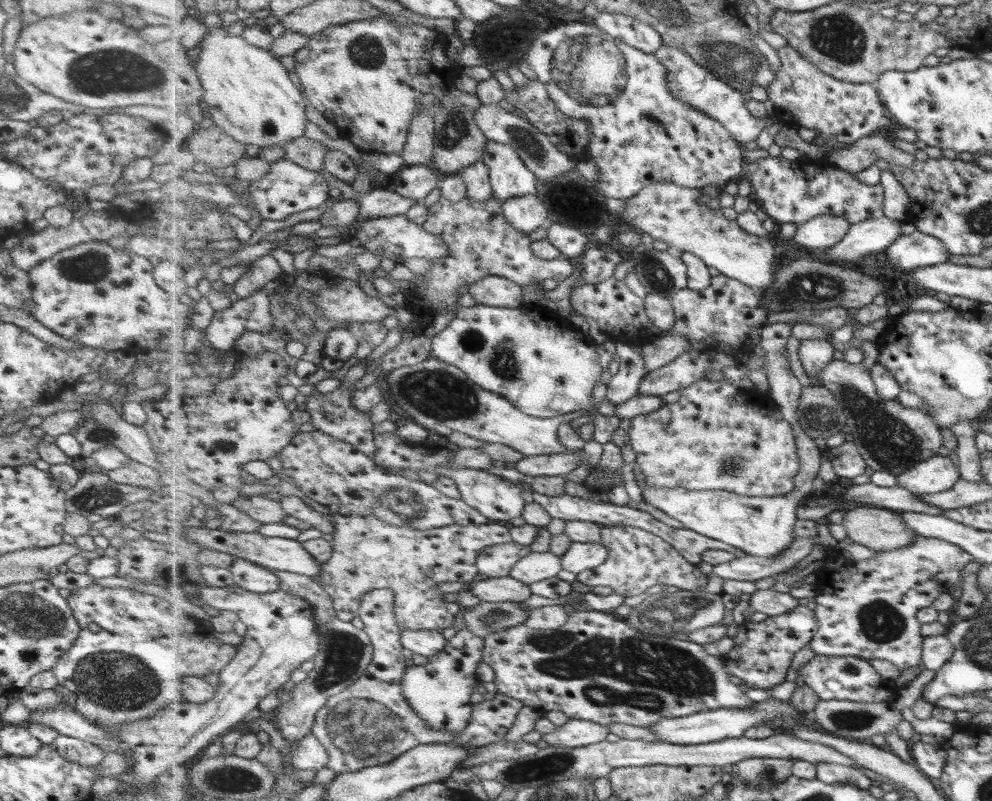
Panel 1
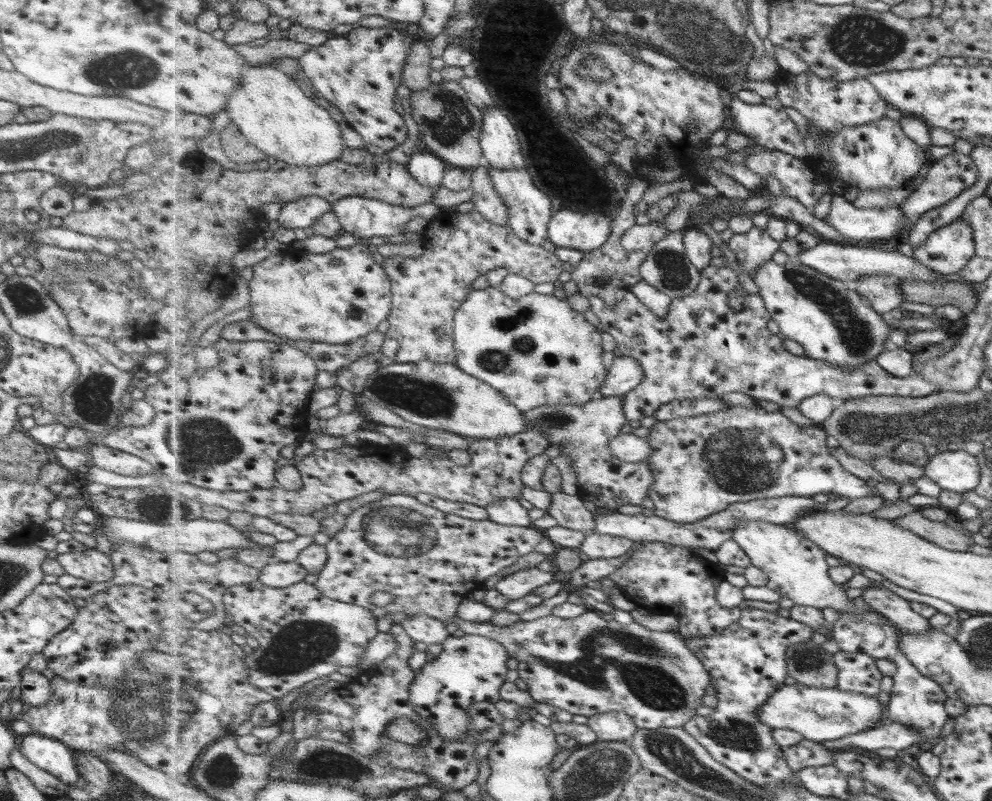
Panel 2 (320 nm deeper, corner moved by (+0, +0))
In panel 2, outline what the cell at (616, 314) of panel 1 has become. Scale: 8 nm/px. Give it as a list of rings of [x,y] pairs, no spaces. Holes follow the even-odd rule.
[[[709,266],[701,272],[701,283],[695,293],[672,300],[671,310],[665,320],[657,318],[632,291],[626,292],[625,299],[617,307],[609,307],[605,300],[591,296],[591,310],[599,318],[603,332],[614,336],[621,355],[639,361],[643,367],[642,383],[627,394],[622,395],[625,417],[629,421],[641,421],[643,417],[655,415],[663,404],[673,400],[695,400],[697,398],[714,398],[728,392],[741,392],[754,400],[767,400],[780,407],[798,409],[806,398],[813,394],[829,394],[841,404],[845,400],[863,398],[873,395],[897,395],[906,397],[922,397],[940,390],[937,383],[913,374],[901,378],[885,370],[876,360],[859,366],[838,366],[827,360],[815,360],[807,356],[792,354],[785,347],[785,342],[769,330],[772,316],[759,294],[743,295],[743,309],[735,311],[731,308],[731,294],[743,292],[739,284],[739,276],[731,268]]]

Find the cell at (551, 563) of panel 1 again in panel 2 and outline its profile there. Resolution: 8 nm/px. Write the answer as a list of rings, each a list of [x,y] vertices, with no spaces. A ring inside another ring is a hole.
[[[539,568],[521,569],[497,581],[494,588],[509,601],[517,600],[533,593],[536,588],[555,580],[554,570],[544,572]]]

